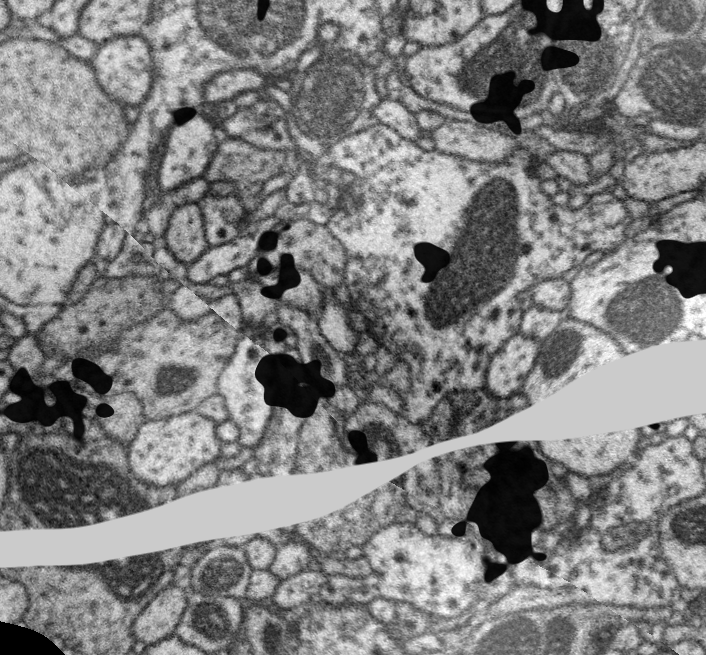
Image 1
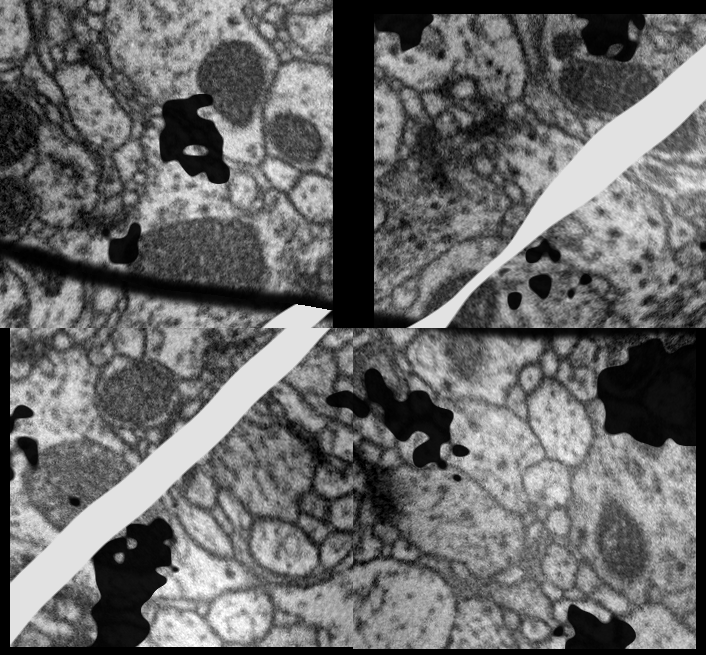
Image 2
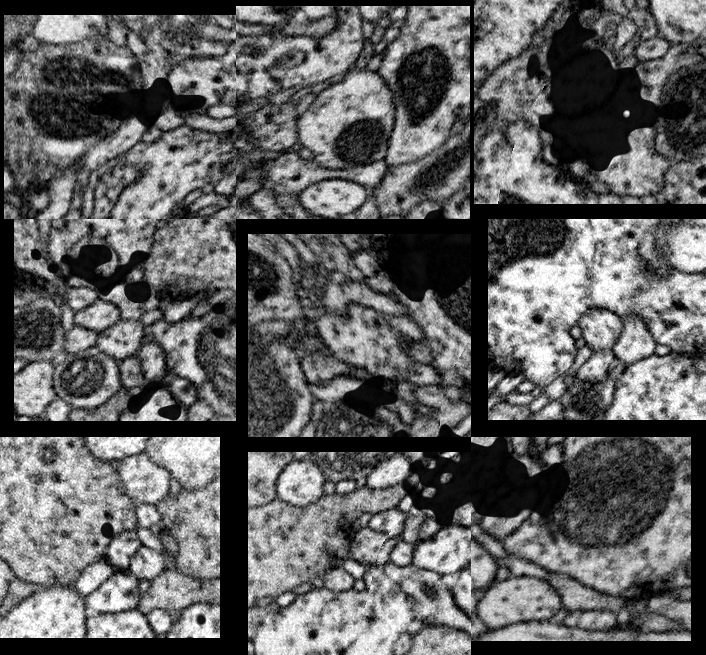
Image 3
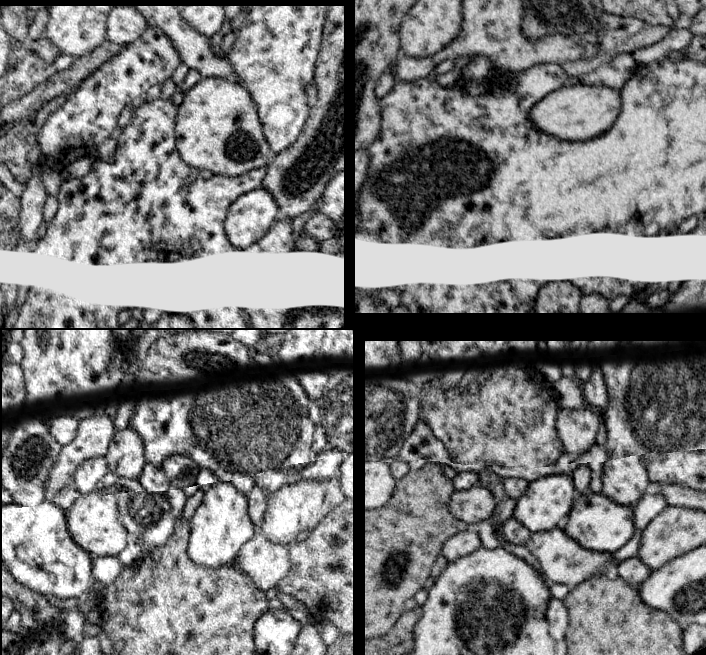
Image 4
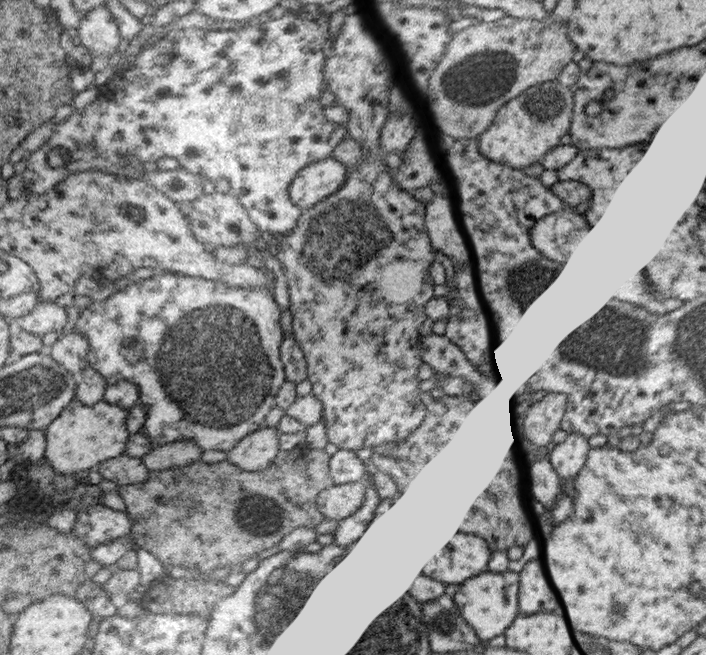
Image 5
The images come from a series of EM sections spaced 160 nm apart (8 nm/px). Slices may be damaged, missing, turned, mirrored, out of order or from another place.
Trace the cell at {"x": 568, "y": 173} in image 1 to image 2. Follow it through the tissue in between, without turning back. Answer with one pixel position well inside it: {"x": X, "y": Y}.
{"x": 125, "y": 159}

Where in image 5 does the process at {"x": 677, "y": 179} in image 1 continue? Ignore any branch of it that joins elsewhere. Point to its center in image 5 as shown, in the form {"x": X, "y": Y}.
{"x": 528, "y": 127}

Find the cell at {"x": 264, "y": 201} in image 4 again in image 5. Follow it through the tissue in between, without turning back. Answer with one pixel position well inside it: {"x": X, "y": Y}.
{"x": 319, "y": 181}

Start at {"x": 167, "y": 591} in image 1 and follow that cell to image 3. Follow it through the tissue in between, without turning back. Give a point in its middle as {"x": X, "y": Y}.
{"x": 31, "y": 389}

